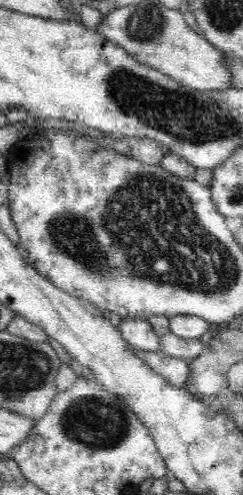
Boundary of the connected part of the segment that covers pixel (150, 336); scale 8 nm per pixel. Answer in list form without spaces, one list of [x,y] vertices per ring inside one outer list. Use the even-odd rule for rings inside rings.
[[[129,318],[120,323],[121,337],[127,344],[147,352],[159,353],[160,336],[152,329],[148,320]]]

